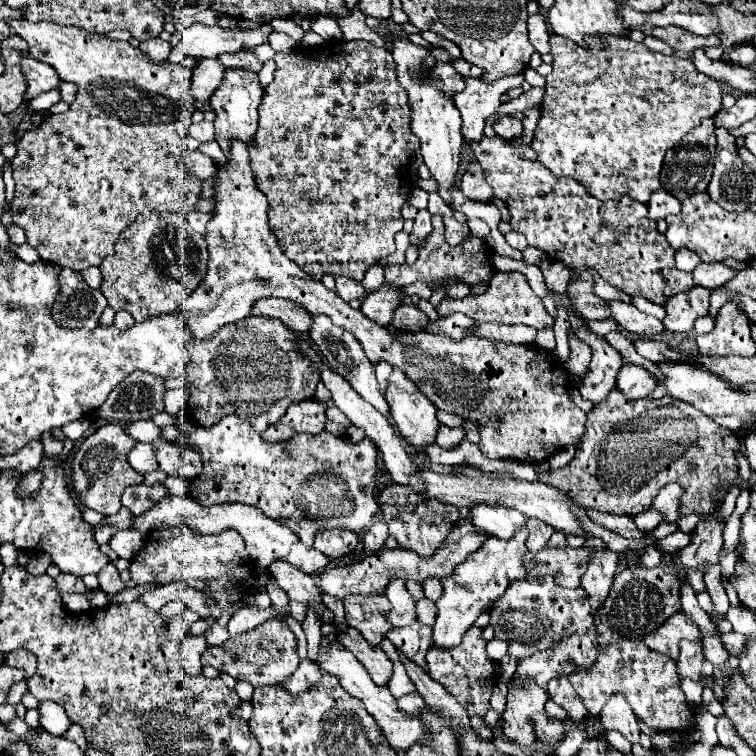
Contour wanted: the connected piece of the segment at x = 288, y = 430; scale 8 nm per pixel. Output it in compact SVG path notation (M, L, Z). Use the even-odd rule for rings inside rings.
M304 400L298 404L292 404L286 414L274 422L272 426L262 432L262 436L268 442L282 442L290 440L296 432L308 432L308 434L320 434L326 424L326 404L318 400Z

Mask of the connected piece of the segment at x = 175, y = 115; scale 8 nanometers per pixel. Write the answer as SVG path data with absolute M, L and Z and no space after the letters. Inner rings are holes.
M20 18L20 20L8 20L8 26L12 28L12 32L16 36L20 36L28 42L28 52L30 52L32 58L54 66L62 80L74 82L78 86L78 98L70 104L70 110L64 112L64 114L50 114L36 130L28 130L20 138L18 154L12 162L12 174L14 174L14 182L16 182L16 194L14 194L14 202L10 206L12 220L20 228L24 228L28 244L38 250L40 258L46 260L46 262L52 262L52 264L58 264L58 266L68 266L72 270L82 272L88 266L100 266L106 256L114 254L114 246L116 246L122 230L126 230L128 224L132 224L138 214L146 214L146 212L186 214L186 212L192 212L196 202L198 202L198 194L200 194L202 188L196 182L196 178L186 172L184 162L182 162L182 150L184 150L184 140L190 134L192 112L196 110L194 108L194 96L192 96L192 90L190 90L190 76L192 76L192 68L194 68L196 60L188 58L186 66L172 64L172 62L150 64L150 60L146 60L146 56L142 56L142 52L138 48L132 48L130 42L110 40L108 36L98 34L98 32L86 32L82 28L76 28L76 26L62 26L62 24L54 24L54 22L30 22L26 18Z

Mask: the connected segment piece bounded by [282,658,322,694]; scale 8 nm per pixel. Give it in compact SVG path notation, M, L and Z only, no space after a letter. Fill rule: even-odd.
M306 658L306 660L300 662L300 666L296 668L296 672L290 676L290 680L286 684L282 684L282 686L288 692L296 692L298 694L298 692L304 692L310 686L314 686L320 678L322 678L322 672L320 672L318 664Z

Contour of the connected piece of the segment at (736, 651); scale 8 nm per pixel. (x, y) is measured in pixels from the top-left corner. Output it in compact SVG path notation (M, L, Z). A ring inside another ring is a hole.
M730 632L730 634L722 634L722 644L728 648L728 652L732 656L740 656L742 648L744 648L744 636Z

